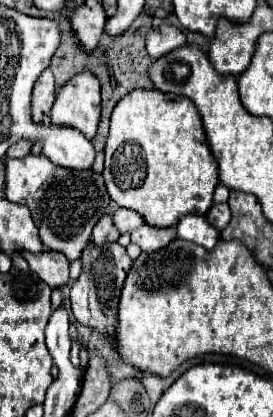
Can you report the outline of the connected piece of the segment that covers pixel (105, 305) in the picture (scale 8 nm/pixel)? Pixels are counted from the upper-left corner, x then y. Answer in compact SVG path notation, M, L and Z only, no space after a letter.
M90 242L82 250L82 274L72 284L70 300L72 300L72 312L74 318L90 328L96 328L110 338L114 336L114 324L116 324L116 308L118 308L118 292L122 290L124 278L128 268L132 266L132 258L126 254L126 248L122 248L118 242L96 246Z

